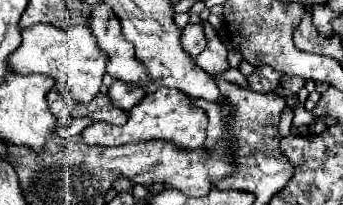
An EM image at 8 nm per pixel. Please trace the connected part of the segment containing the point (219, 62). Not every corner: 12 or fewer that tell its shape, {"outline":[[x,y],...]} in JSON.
{"outline":[[209,22],[203,24],[207,46],[195,58],[209,74],[229,70],[227,48]]}

